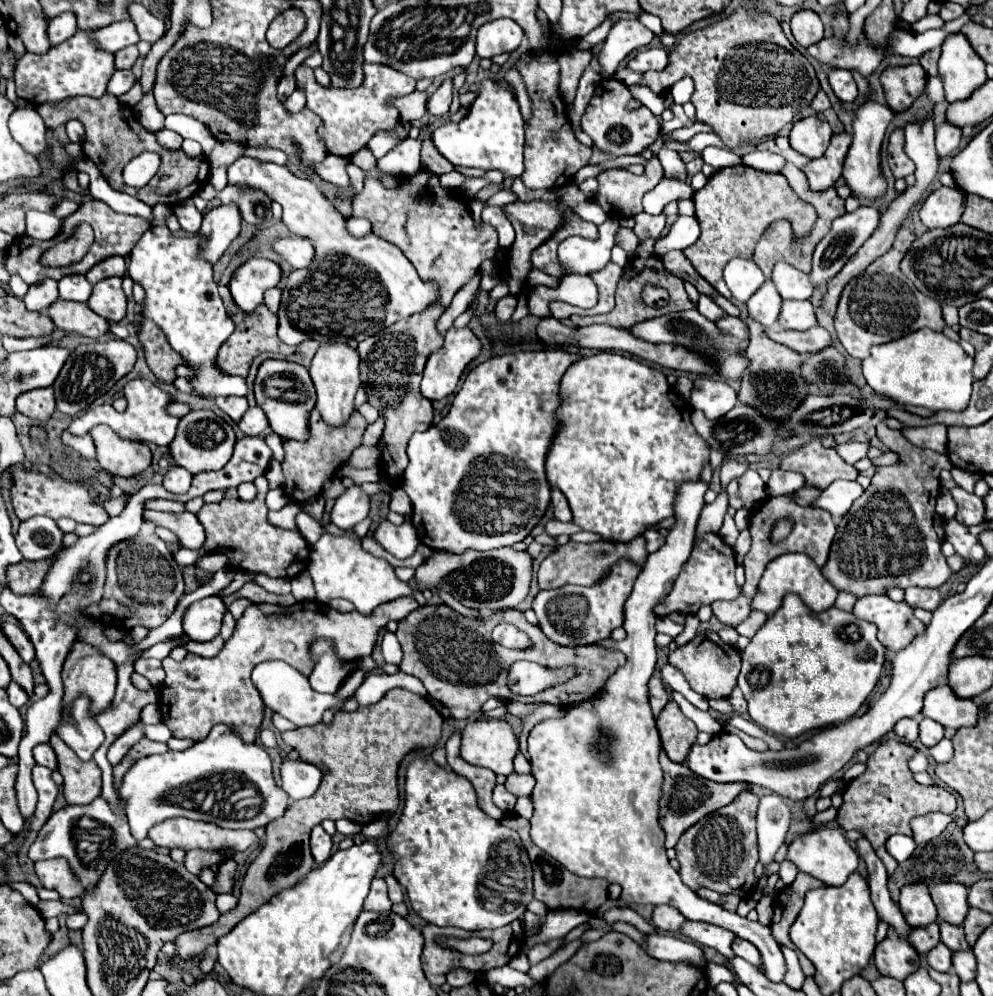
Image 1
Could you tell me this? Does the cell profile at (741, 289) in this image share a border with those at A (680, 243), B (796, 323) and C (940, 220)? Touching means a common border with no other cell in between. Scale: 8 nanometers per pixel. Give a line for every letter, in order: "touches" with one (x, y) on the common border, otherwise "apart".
A: apart
B: apart
C: apart

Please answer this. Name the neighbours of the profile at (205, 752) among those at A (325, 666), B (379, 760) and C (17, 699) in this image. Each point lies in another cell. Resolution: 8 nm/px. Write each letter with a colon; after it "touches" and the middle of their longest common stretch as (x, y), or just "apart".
A: apart
B: touches (282, 816)
C: apart

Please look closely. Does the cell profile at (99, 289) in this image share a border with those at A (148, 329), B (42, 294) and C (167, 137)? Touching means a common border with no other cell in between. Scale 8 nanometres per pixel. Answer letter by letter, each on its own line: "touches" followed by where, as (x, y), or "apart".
A: apart
B: apart
C: apart

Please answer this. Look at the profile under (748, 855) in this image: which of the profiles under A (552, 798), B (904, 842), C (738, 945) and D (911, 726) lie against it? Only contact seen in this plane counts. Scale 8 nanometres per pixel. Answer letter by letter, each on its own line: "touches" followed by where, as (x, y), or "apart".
A: touches (684, 883)
B: apart
C: apart
D: apart

